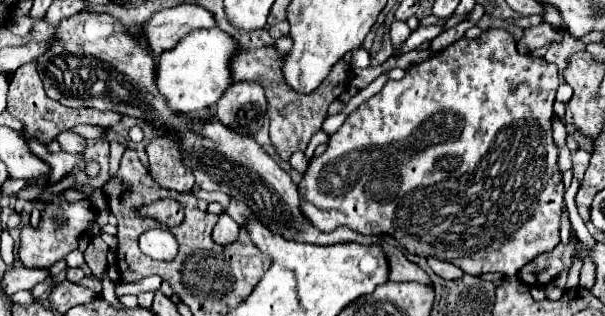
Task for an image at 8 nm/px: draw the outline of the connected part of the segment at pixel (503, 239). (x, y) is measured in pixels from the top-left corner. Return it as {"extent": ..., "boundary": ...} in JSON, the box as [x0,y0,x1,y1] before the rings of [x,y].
{"extent":[298,30,564,276],"boundary":[[[486,30],[482,36],[468,40],[460,38],[450,44],[442,52],[434,54],[430,60],[412,64],[406,70],[402,80],[390,80],[386,86],[358,106],[344,124],[330,136],[328,148],[322,156],[314,156],[308,170],[304,172],[302,182],[298,184],[298,192],[302,194],[302,214],[310,224],[314,224],[320,232],[332,232],[334,228],[350,228],[360,234],[370,236],[394,236],[408,252],[446,260],[466,274],[480,276],[486,272],[500,272],[504,276],[516,276],[522,266],[526,266],[536,254],[550,252],[556,244],[560,244],[560,218],[564,210],[564,182],[562,172],[558,168],[558,150],[552,140],[552,104],[558,88],[558,68],[556,64],[546,62],[544,58],[532,54],[520,54],[516,42],[508,30]]]}

